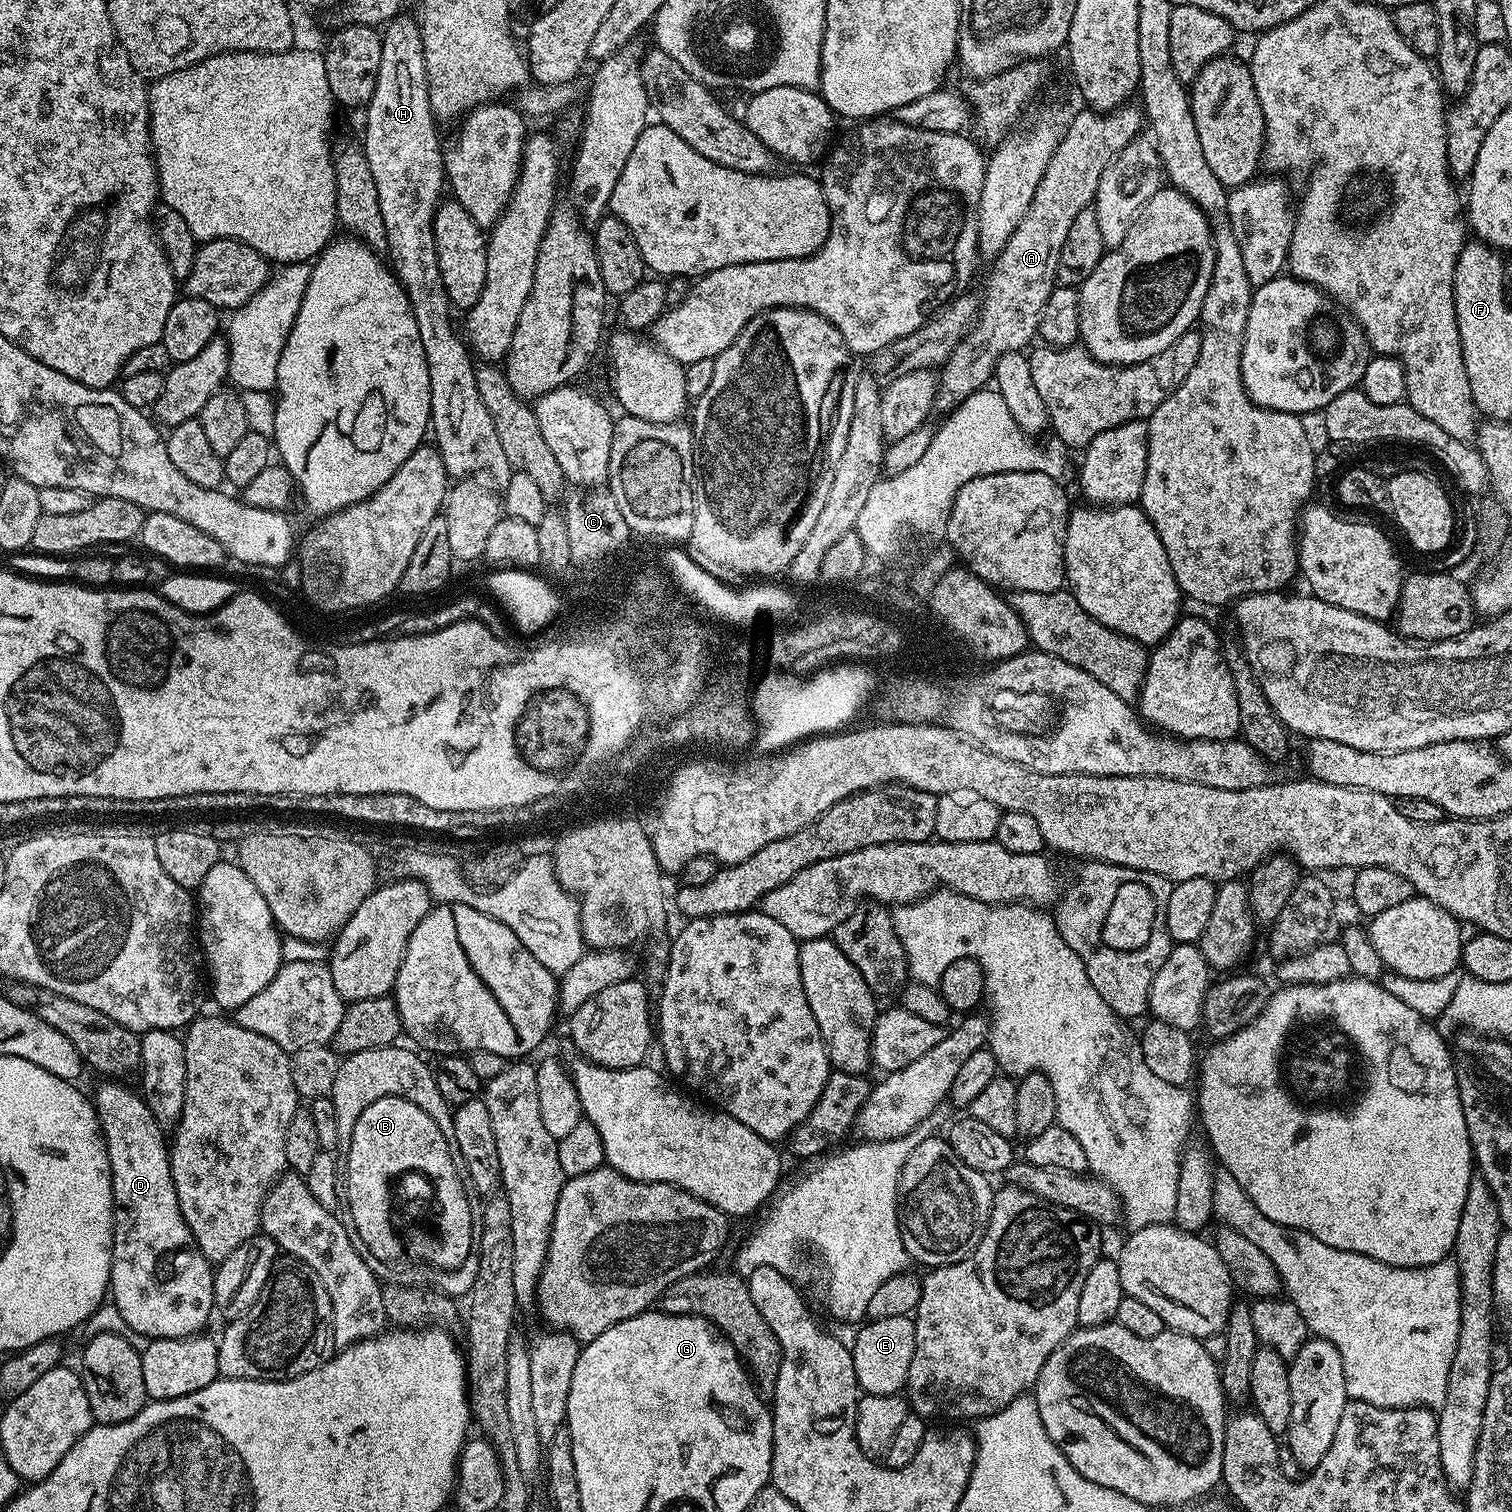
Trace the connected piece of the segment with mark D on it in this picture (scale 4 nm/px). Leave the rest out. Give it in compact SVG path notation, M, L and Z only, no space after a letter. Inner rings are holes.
M104 1082L104 1085L94 1095L96 1117L100 1119L100 1130L104 1134L104 1142L108 1145L110 1170L112 1171L112 1278L110 1281L110 1300L120 1307L120 1316L136 1332L145 1332L145 1337L159 1338L161 1336L190 1336L201 1331L200 1324L208 1320L208 1308L212 1302L212 1276L209 1261L202 1258L200 1248L194 1243L192 1231L184 1223L184 1215L176 1207L176 1191L174 1182L170 1179L170 1152L167 1147L160 1148L162 1129L152 1118L152 1111L147 1108L143 1099L138 1098L135 1091L128 1092L124 1082Z

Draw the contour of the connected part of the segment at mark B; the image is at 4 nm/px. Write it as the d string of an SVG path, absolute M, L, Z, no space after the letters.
M383 1096L367 1105L352 1127L351 1142L346 1145L345 1152L342 1186L349 1195L350 1215L356 1226L357 1238L364 1236L376 1255L388 1256L396 1246L386 1218L388 1176L409 1166L423 1167L440 1184L442 1232L450 1242L462 1242L460 1246L466 1248L472 1229L468 1220L470 1208L466 1208L464 1202L469 1189L460 1175L451 1141L443 1137L438 1124L416 1103L401 1096Z

